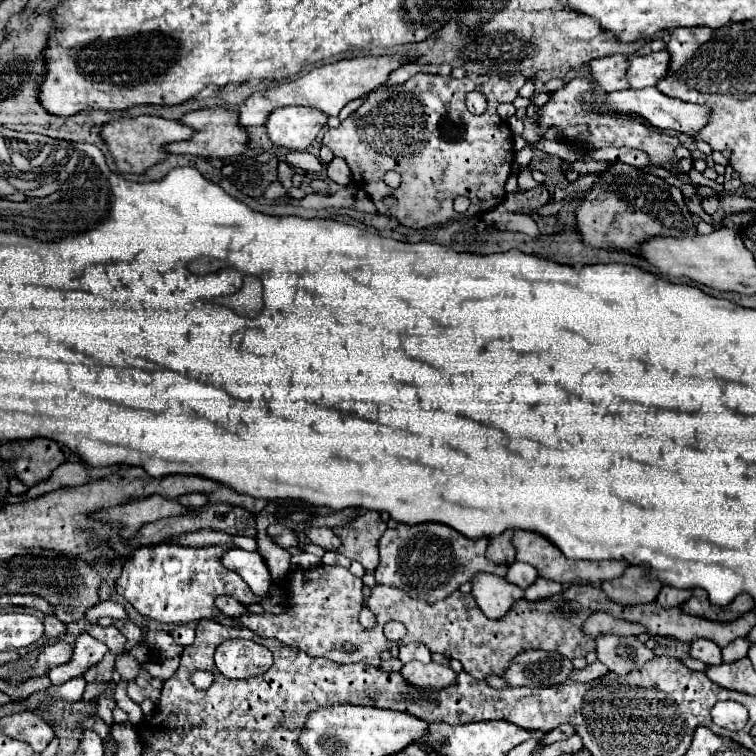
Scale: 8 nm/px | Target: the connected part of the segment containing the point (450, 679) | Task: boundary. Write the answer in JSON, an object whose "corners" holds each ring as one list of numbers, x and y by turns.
{"corners":[[410,661,400,669,400,675,418,689,446,689,456,683,456,673,446,665]]}

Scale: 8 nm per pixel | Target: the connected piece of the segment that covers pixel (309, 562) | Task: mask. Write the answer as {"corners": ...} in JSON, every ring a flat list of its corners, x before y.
{"corners":[[298,553,298,555,292,557,292,565,296,565,296,567,300,567,300,565,316,567,320,563,322,563,322,559,318,555,310,555,310,553]]}

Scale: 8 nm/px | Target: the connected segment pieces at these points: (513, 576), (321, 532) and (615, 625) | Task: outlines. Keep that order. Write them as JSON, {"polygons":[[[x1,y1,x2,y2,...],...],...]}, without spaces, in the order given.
{"polygons":[[[516,561,516,563,512,563,512,565,508,567,506,579,508,579,510,583,518,585,520,589,526,589,528,585,532,585,532,583,538,579,538,571,536,571,534,567,530,567,528,563]],[[316,527,316,535,310,533,310,541,320,545,324,551,338,551,340,549,340,539,326,527]],[[592,613,582,629,586,635,590,635,592,639,596,639,600,633,612,633,618,637,628,637,628,635,640,635,646,629,638,623,628,623,622,619,614,619,608,613]]]}

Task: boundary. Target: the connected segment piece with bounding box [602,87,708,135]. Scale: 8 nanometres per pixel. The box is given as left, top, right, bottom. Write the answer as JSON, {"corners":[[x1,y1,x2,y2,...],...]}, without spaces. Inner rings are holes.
{"corners":[[644,87,644,89,624,89,624,91,612,91,602,95,602,107,620,115,638,115,642,119,646,119,650,125,660,127,660,129,670,129,676,133,686,133,692,135,696,133,700,127,706,125,708,121,708,109,706,107,698,107,692,103,684,103,680,99,672,99,666,97,664,93,660,93,656,87]]}

